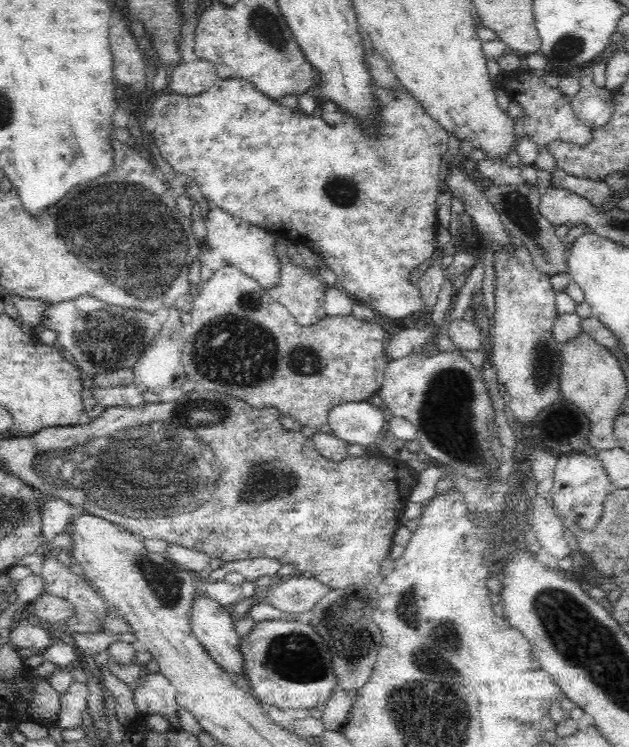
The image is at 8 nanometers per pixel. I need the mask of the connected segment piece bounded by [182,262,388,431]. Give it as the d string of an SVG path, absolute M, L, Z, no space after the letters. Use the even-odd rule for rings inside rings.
M226 262L226 265L216 270L212 276L204 283L198 297L195 298L188 306L189 315L191 316L191 334L185 342L182 352L182 363L188 379L199 388L206 391L225 392L230 396L234 396L247 402L254 408L275 408L281 415L292 416L304 426L315 428L318 431L327 422L328 413L334 406L345 402L362 402L366 401L370 396L377 394L384 380L384 373L388 359L385 356L384 341L387 339L386 332L381 326L369 321L363 321L354 317L354 315L324 317L317 323L310 326L300 326L296 322L290 311L278 301L275 301L258 281L254 278L246 276L235 266Z

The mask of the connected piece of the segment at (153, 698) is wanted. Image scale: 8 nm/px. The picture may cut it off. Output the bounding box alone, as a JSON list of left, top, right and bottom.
[133,671,184,730]

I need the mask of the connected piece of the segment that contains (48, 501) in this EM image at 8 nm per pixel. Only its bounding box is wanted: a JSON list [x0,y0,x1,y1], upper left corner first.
[40,492,77,543]

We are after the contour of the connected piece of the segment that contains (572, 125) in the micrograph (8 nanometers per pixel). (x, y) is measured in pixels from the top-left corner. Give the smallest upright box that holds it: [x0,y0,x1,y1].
[504,70,592,167]

